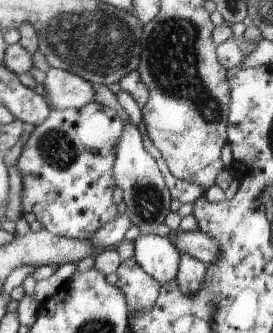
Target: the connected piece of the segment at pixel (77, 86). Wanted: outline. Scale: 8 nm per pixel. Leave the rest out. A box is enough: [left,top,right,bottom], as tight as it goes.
[42,67,94,110]

